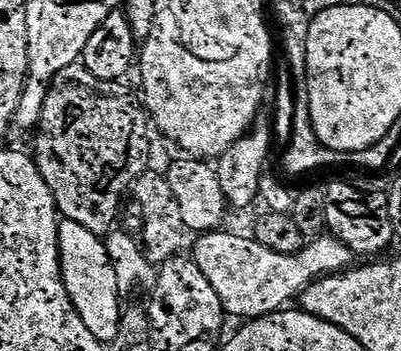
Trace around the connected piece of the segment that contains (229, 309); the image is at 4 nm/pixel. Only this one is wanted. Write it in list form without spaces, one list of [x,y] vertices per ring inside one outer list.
[[[212,230],[204,234],[205,257],[200,267],[206,280],[213,285],[226,316],[241,317],[245,321],[266,319],[276,311],[284,310],[290,299],[298,300],[312,283],[346,272],[352,266],[353,252],[340,239],[324,233],[320,239],[306,244],[295,255],[261,245],[254,237],[227,233],[227,230]]]

